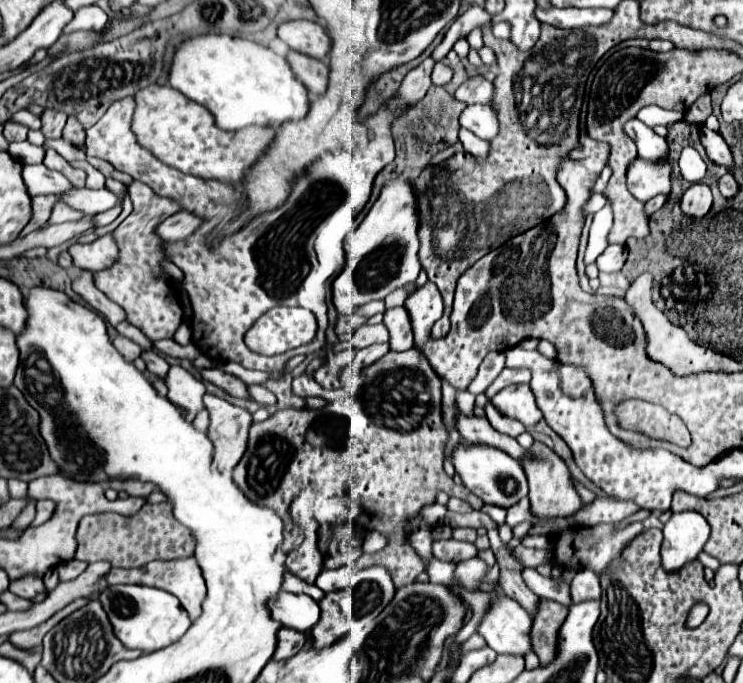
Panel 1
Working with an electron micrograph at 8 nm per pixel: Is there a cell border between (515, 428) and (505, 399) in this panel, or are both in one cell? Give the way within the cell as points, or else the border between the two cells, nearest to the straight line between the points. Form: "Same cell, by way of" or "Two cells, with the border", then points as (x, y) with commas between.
Two cells, with the border (490, 402), (499, 410), (499, 413), (501, 413), (501, 415), (505, 415), (505, 417), (511, 419), (517, 419), (517, 421), (520, 421), (526, 428)

